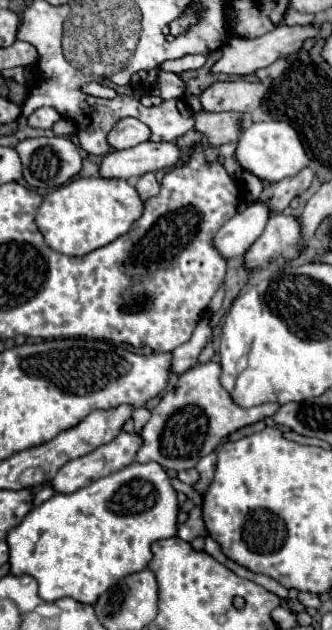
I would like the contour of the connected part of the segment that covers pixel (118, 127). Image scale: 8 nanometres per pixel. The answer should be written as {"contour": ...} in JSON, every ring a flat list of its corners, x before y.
{"contour":[[131,116,119,120,113,126,113,130,107,134,107,144,113,150,133,148,147,140,149,140,149,128,145,128,145,124,141,124,137,118,131,118]]}

